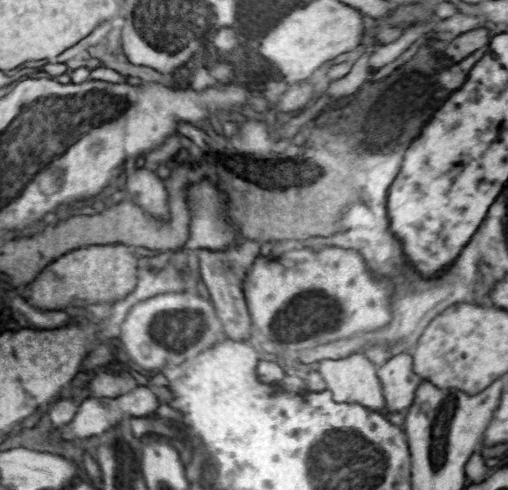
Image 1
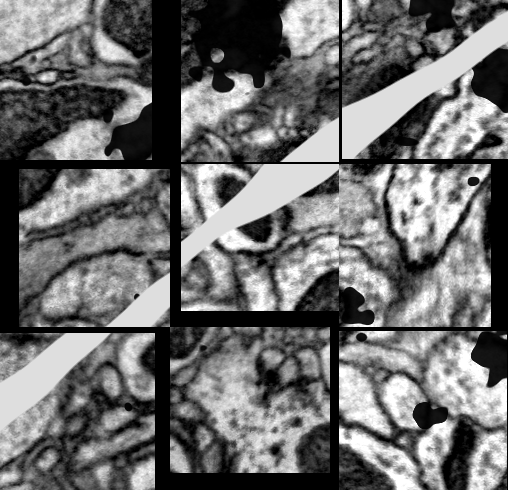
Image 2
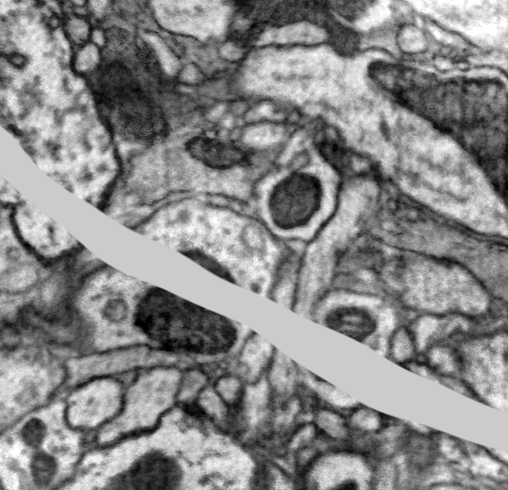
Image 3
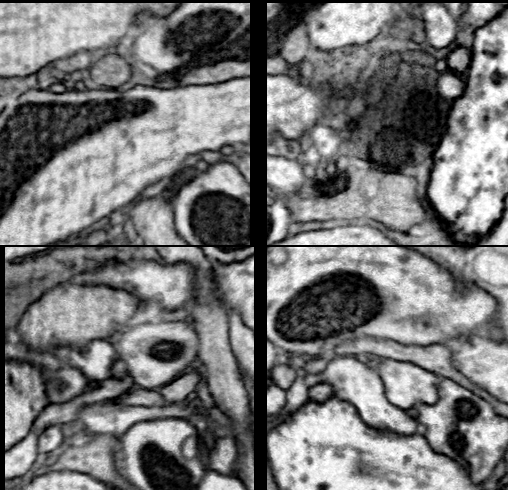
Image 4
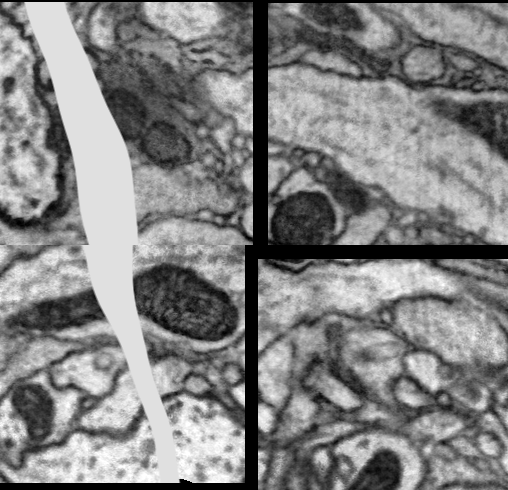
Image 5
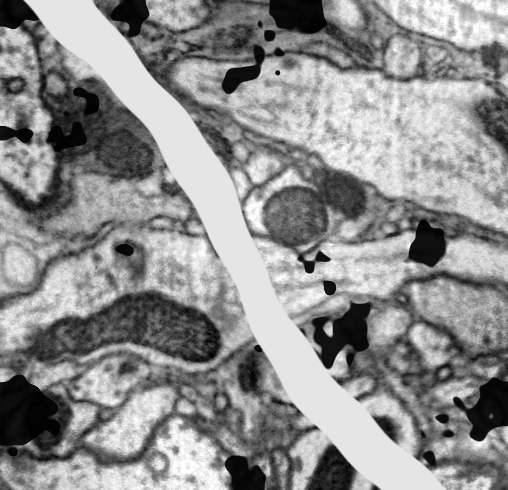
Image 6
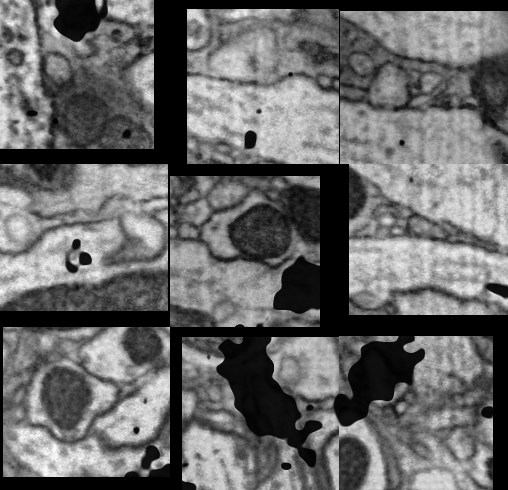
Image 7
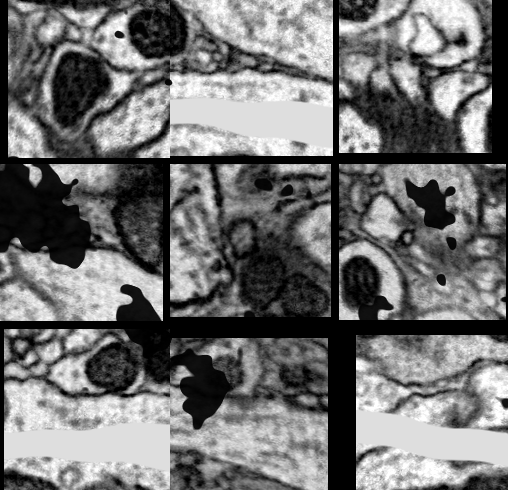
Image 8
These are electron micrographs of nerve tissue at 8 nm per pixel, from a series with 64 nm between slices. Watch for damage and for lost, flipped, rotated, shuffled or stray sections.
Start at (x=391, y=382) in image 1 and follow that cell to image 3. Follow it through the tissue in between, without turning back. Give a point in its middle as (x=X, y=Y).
(x=93, y=405)

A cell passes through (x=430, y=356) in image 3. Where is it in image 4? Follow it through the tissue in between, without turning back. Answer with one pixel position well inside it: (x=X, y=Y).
(x=68, y=383)

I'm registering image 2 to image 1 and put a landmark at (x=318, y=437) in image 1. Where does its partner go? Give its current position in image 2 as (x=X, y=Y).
(x=305, y=428)

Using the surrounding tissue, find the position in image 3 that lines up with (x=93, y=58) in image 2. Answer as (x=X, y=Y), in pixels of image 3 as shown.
(x=399, y=36)

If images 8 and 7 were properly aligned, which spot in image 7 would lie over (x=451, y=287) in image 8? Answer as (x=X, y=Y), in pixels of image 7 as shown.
(x=435, y=455)

